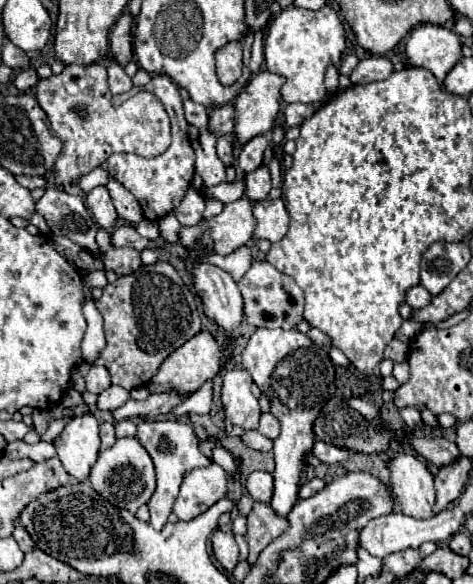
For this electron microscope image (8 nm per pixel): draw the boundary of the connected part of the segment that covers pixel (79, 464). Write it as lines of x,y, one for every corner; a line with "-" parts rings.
89,413
73,417
63,429
63,433
55,439
55,447
65,471
77,481
87,481
99,453
97,419

